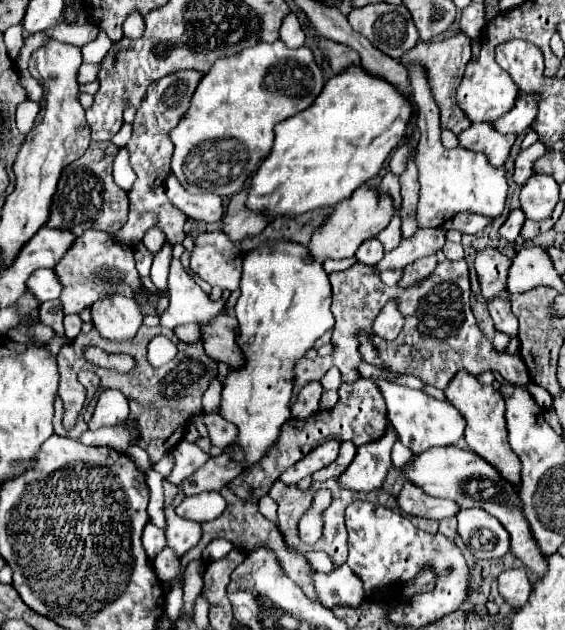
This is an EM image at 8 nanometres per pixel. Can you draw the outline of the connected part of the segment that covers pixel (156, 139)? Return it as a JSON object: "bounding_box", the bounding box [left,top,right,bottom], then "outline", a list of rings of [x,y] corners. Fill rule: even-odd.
{"bounding_box":[115,70,203,248],"outline":[[[183,70],[171,76],[165,76],[157,80],[155,84],[151,84],[151,88],[147,88],[147,96],[143,96],[137,108],[137,114],[133,120],[133,136],[127,142],[127,150],[131,154],[131,168],[137,174],[137,180],[133,188],[129,190],[129,200],[131,200],[129,220],[115,234],[117,242],[123,246],[129,246],[129,248],[137,246],[143,240],[143,234],[151,226],[159,226],[171,244],[181,244],[185,238],[183,226],[187,216],[183,216],[183,212],[179,212],[179,208],[175,208],[165,196],[165,178],[171,172],[169,162],[173,154],[169,130],[175,128],[179,120],[183,118],[183,114],[187,112],[189,100],[201,78],[203,78],[203,72],[195,72],[195,70]]]}

